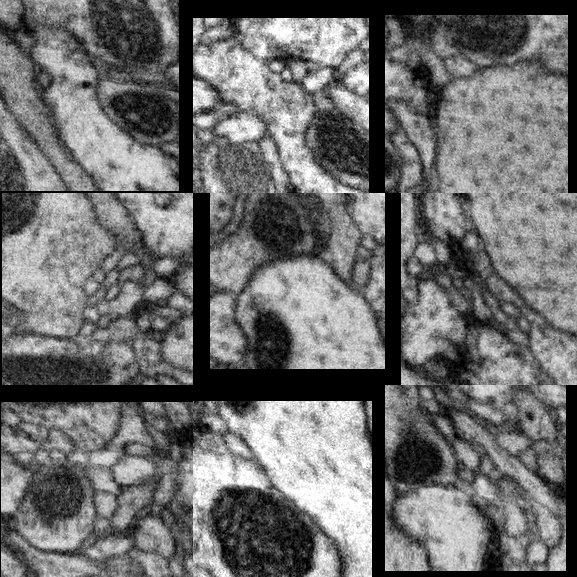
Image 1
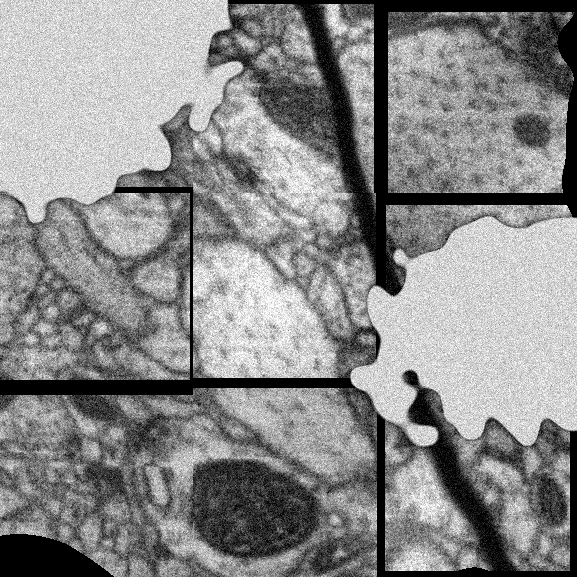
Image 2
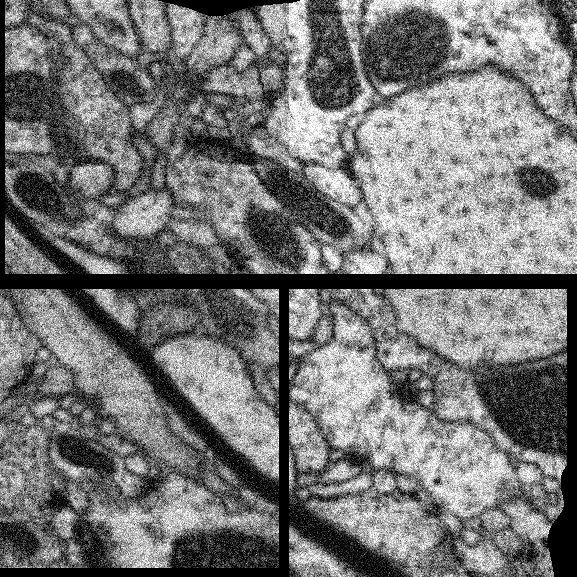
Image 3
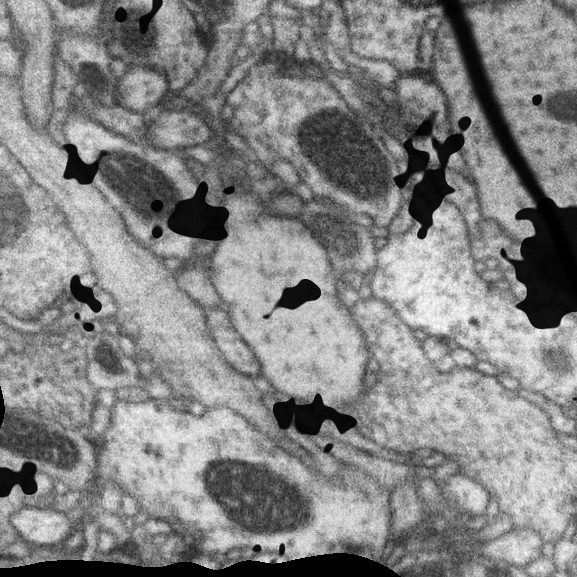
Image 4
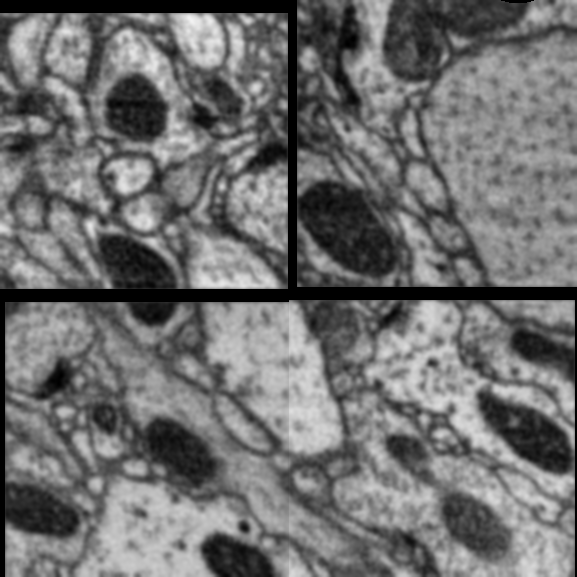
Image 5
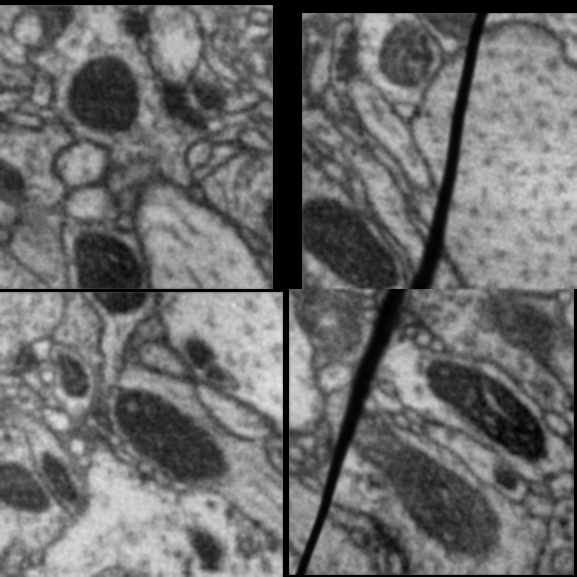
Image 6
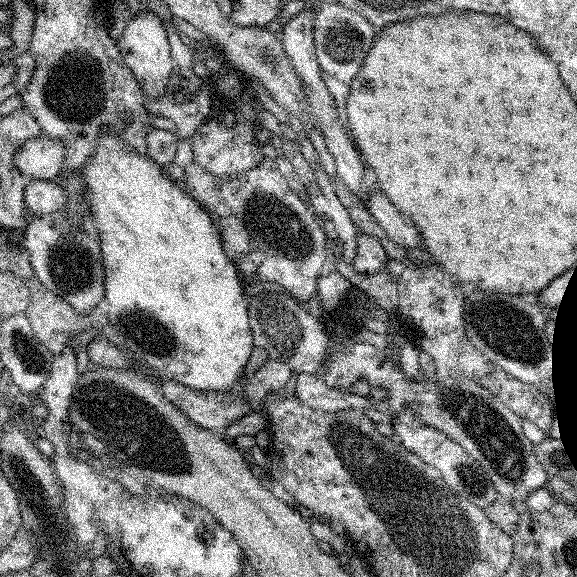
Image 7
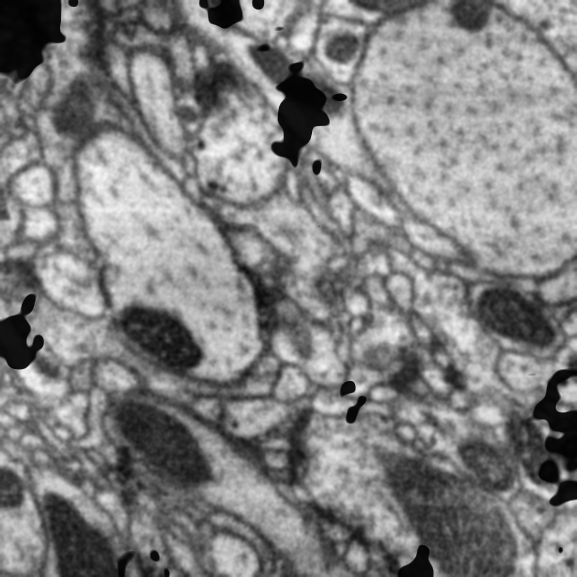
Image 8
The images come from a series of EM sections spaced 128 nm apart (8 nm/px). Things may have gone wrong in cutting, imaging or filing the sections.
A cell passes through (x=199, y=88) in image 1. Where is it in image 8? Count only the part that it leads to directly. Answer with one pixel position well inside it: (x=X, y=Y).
(x=37, y=185)

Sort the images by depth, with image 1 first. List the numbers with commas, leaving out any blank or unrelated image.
1, 2, 3, 4, 5, 6, 7, 8

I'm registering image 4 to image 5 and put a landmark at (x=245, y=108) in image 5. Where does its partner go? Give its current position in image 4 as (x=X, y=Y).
(x=250, y=29)

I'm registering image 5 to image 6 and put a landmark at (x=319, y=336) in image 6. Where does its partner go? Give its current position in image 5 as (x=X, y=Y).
(x=325, y=353)

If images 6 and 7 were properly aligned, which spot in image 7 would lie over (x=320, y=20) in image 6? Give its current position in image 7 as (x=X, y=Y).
(x=261, y=1)

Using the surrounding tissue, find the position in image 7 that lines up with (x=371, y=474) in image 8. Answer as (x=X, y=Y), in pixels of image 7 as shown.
(x=345, y=472)

